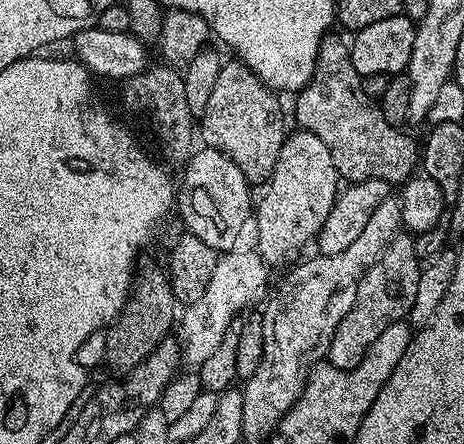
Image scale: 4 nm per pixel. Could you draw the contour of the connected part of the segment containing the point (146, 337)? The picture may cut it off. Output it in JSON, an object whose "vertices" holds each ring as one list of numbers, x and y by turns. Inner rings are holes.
{"vertices":[[143,266,136,272,131,292,124,305,124,311,116,317,114,323,106,330,105,361,121,375,129,373,139,366,160,342,168,338,177,319,177,302,173,295,171,281,159,266],[176,309,176,313,175,313]]}

